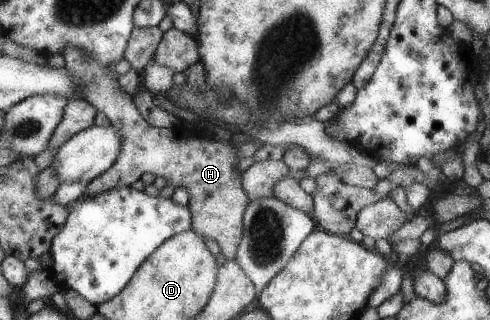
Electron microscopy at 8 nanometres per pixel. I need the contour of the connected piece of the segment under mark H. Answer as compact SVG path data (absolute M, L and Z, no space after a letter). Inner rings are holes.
M72 47L63 54L65 68L82 81L76 98L85 99L104 112L112 124L117 126L121 140L117 162L88 184L84 196L94 197L117 187L129 187L144 172L161 176L167 185L174 188L183 186L188 193L186 207L190 209L190 228L202 237L215 240L220 253L227 260L233 259L242 240L242 216L250 200L242 187L241 173L235 168L238 159L230 140L225 143L211 138L195 138L185 132L177 135L174 133L175 128L147 125L133 101L119 88L118 80L109 74L107 65Z

